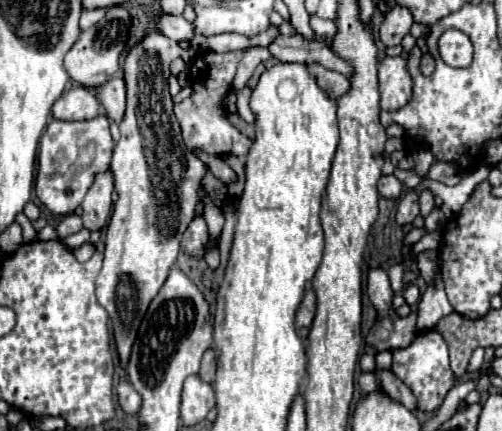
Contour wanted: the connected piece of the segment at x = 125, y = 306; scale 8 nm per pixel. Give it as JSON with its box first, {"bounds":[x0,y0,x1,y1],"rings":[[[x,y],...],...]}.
{"bounds":[96,31,208,369],"rings":[[[150,31],[140,43],[136,43],[124,61],[124,81],[126,81],[126,115],[120,121],[122,137],[114,147],[110,171],[114,175],[114,187],[118,191],[118,201],[112,211],[112,219],[106,231],[106,251],[104,251],[104,267],[96,279],[96,297],[98,303],[108,311],[116,341],[116,353],[120,357],[120,365],[126,369],[132,345],[136,341],[136,333],[140,321],[156,297],[160,287],[164,285],[170,267],[176,263],[180,251],[180,239],[186,231],[188,223],[194,219],[194,207],[198,201],[198,187],[202,177],[208,171],[208,165],[202,163],[182,141],[180,125],[172,111],[172,97],[168,93],[168,77],[170,63],[180,57],[180,47],[176,41],[164,37],[158,31]]]}

